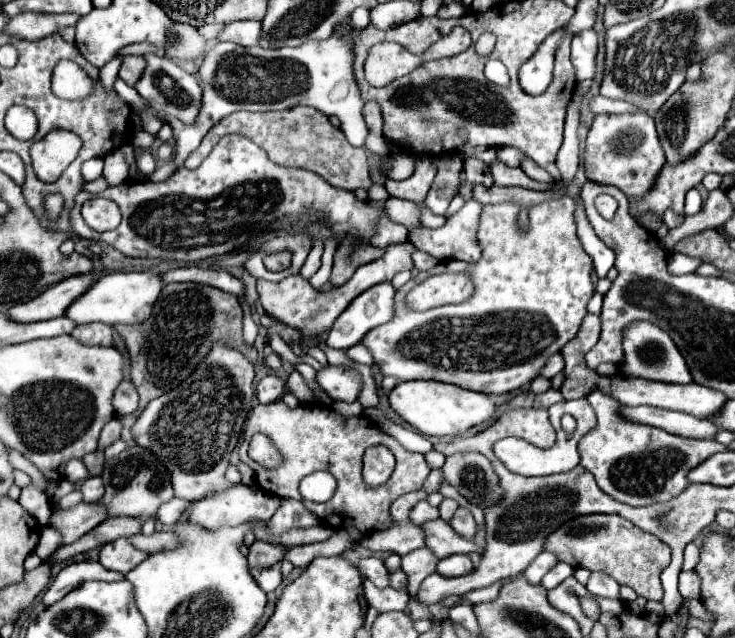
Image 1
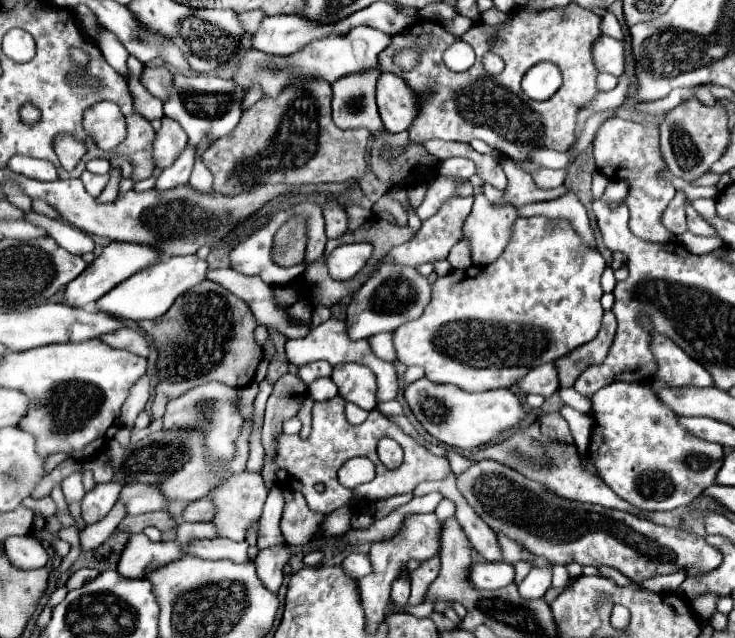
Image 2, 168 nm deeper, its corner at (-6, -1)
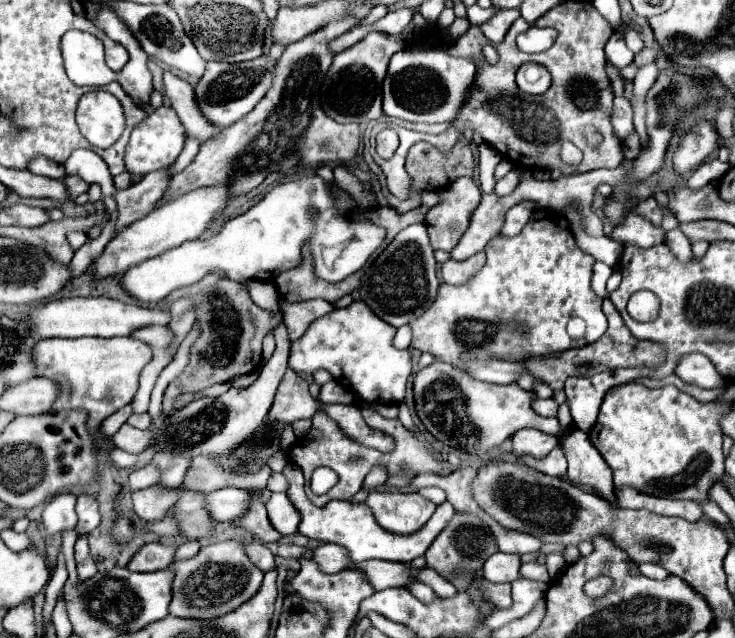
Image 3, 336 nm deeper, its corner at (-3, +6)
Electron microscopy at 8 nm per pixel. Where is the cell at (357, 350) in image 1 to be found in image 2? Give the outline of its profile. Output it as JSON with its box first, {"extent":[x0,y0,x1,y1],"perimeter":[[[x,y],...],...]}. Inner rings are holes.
{"extent":[369,333,395,361],"perimeter":[[[379,333],[379,335],[369,337],[369,345],[371,345],[373,353],[379,359],[383,359],[383,361],[395,361],[395,349],[393,349],[389,333]]]}

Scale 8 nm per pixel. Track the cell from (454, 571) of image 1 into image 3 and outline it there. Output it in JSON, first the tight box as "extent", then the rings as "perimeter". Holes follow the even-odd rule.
{"extent":[484,554,522,582],"perimeter":[[[492,554],[484,564],[484,578],[490,582],[514,582],[520,578],[522,560],[518,554]]]}

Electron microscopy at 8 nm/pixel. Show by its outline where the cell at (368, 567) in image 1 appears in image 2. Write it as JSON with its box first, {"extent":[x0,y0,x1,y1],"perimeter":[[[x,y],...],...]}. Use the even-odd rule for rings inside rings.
{"extent":[343,553,373,579],"perimeter":[[[351,553],[343,561],[343,569],[353,579],[361,579],[363,575],[373,573],[373,565],[371,565],[371,559],[369,559],[367,553]]]}

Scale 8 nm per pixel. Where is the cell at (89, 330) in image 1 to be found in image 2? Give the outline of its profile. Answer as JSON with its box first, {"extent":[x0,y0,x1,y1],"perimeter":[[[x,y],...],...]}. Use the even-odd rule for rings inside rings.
{"extent":[99,327,151,357],"perimeter":[[[127,327],[113,331],[113,333],[105,333],[99,339],[103,343],[111,345],[111,347],[125,349],[125,351],[131,351],[131,353],[143,355],[143,357],[147,357],[149,351],[151,351],[151,343],[147,341],[147,337],[141,331],[133,331],[133,329],[127,329]]]}

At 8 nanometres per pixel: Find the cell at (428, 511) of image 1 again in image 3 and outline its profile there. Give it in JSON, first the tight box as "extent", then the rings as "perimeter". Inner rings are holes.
{"extent":[418,488,446,504],"perimeter":[[[422,488],[418,490],[424,498],[430,498],[434,504],[442,504],[446,500],[446,492],[442,488]]]}

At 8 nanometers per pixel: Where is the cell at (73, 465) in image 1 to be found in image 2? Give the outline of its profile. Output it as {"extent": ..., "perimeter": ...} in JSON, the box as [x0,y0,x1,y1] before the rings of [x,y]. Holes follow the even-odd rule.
{"extent":[61,471,85,503],"perimeter":[[[75,471],[75,473],[71,473],[71,475],[61,483],[67,503],[71,503],[71,501],[81,501],[81,499],[83,499],[85,489],[83,489],[81,477],[83,477],[83,471]]]}

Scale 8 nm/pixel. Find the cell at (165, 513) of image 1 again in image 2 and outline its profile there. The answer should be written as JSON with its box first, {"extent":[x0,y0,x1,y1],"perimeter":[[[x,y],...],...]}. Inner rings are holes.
{"extent":[183,497,213,521],"perimeter":[[[207,497],[189,503],[183,511],[183,521],[211,521],[211,519],[213,519],[213,507]]]}

